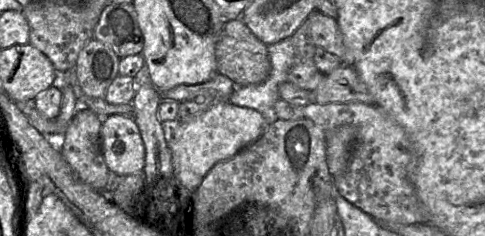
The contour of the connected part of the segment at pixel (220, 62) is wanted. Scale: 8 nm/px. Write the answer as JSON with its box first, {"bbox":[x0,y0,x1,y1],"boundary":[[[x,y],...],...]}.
{"bbox":[215,19,271,86],"boundary":[[[241,19],[225,22],[215,46],[215,61],[217,71],[232,80],[237,86],[262,83],[271,72],[268,45],[259,40]]]}

